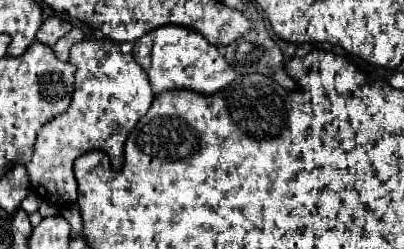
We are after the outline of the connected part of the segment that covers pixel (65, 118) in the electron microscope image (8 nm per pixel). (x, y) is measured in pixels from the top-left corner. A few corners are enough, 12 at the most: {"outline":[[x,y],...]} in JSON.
{"outline":[[107,38],[71,48],[75,92],[27,164],[57,204],[77,202],[73,162],[123,144],[153,102],[145,70]]}

